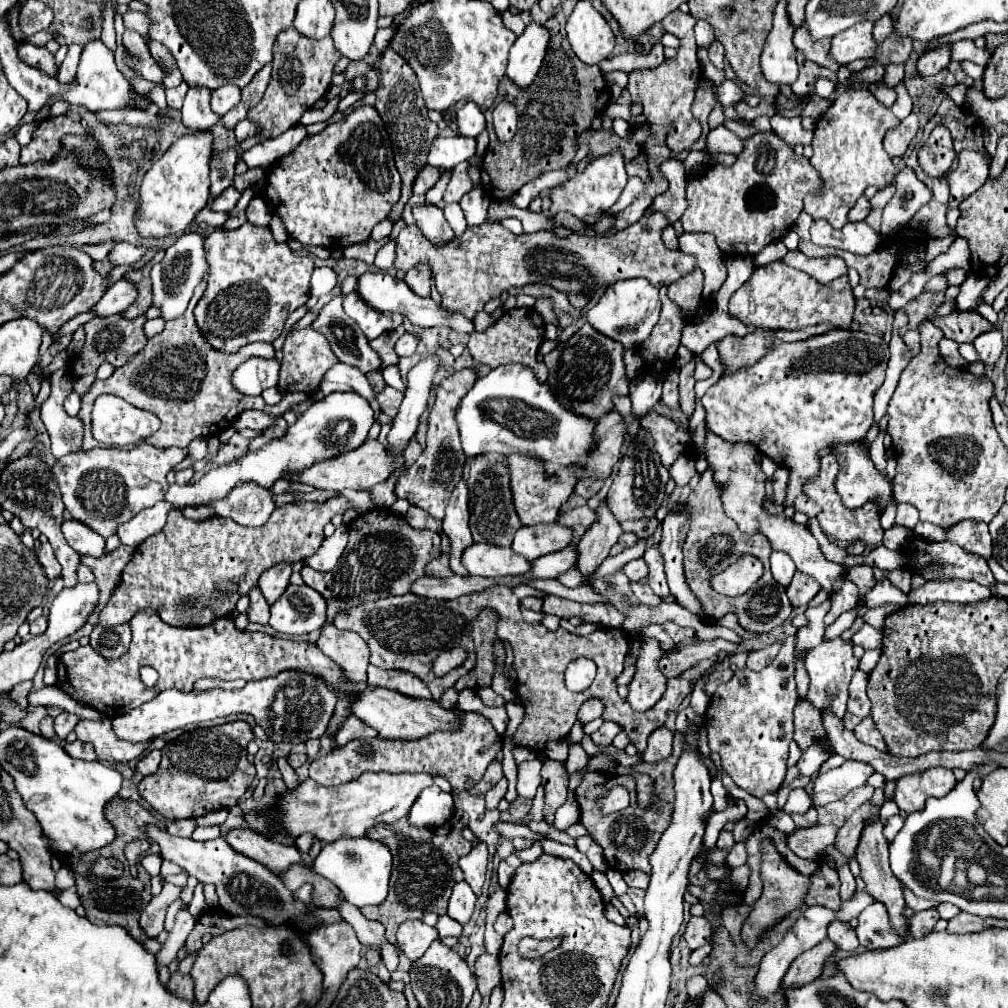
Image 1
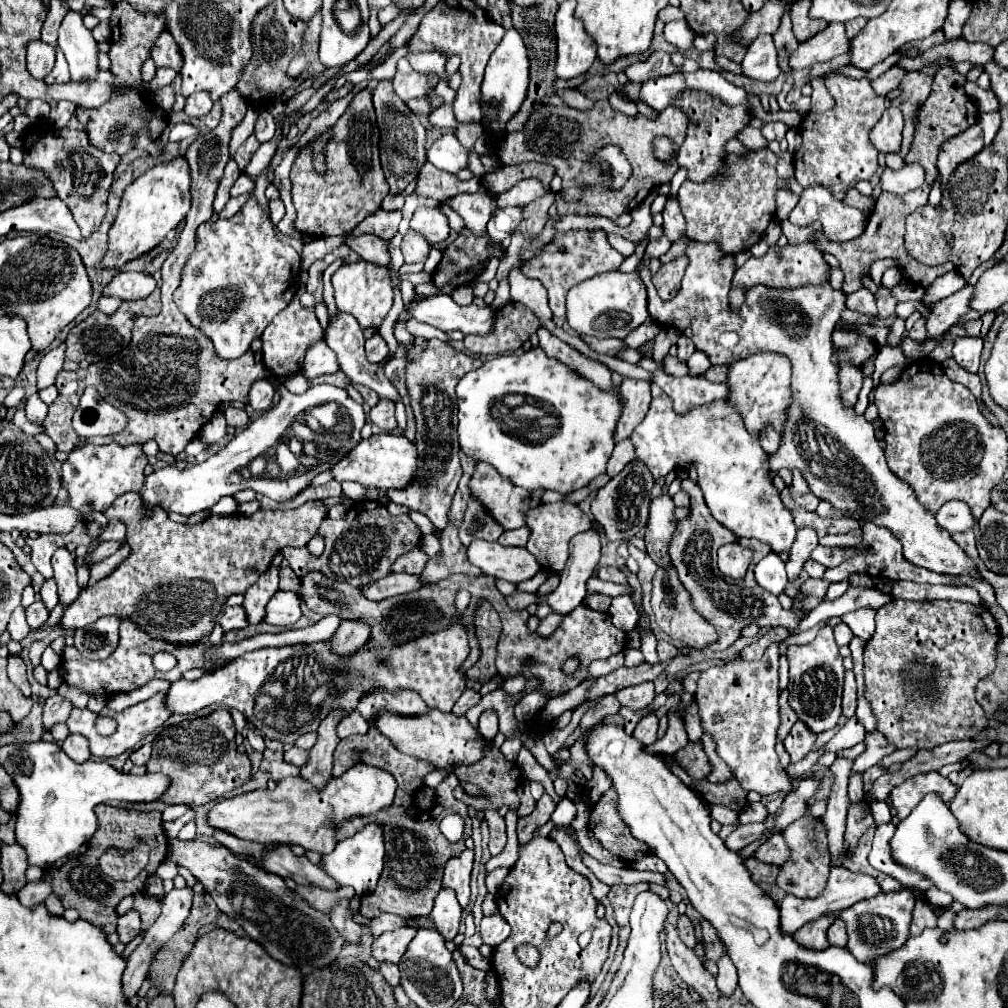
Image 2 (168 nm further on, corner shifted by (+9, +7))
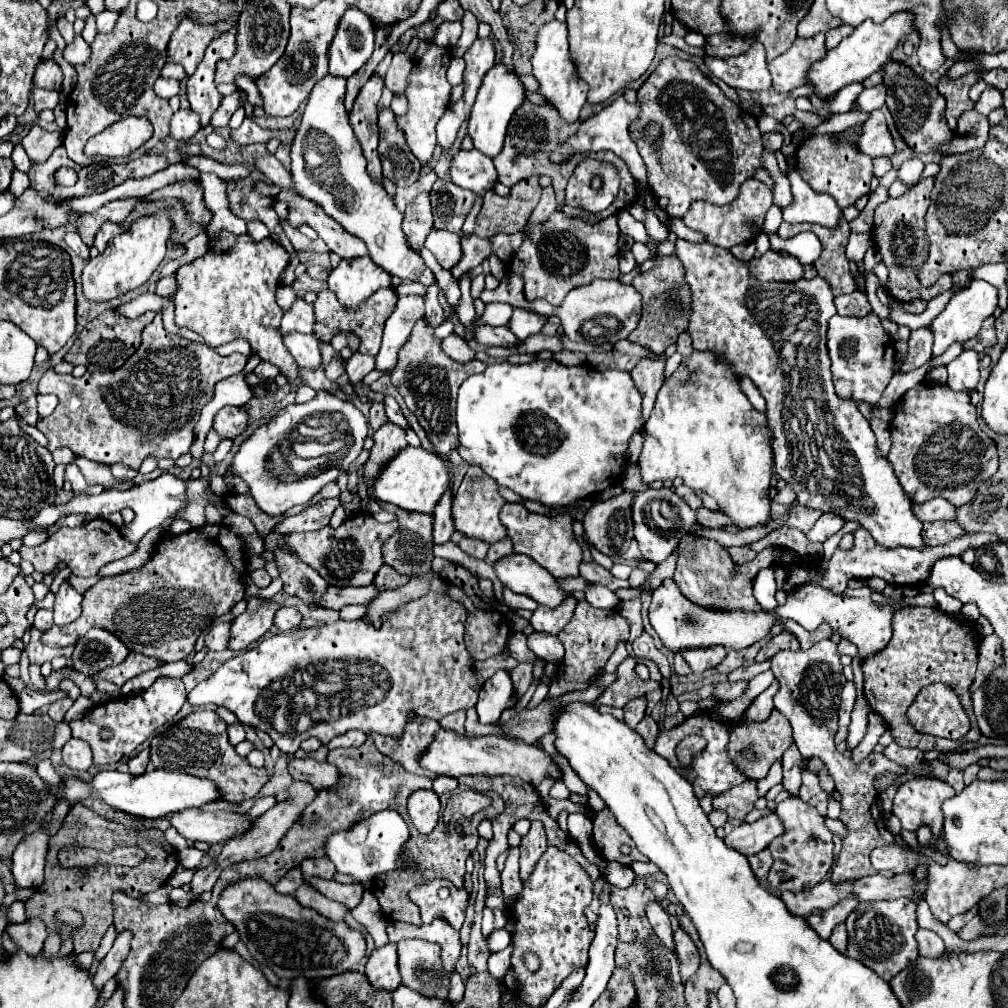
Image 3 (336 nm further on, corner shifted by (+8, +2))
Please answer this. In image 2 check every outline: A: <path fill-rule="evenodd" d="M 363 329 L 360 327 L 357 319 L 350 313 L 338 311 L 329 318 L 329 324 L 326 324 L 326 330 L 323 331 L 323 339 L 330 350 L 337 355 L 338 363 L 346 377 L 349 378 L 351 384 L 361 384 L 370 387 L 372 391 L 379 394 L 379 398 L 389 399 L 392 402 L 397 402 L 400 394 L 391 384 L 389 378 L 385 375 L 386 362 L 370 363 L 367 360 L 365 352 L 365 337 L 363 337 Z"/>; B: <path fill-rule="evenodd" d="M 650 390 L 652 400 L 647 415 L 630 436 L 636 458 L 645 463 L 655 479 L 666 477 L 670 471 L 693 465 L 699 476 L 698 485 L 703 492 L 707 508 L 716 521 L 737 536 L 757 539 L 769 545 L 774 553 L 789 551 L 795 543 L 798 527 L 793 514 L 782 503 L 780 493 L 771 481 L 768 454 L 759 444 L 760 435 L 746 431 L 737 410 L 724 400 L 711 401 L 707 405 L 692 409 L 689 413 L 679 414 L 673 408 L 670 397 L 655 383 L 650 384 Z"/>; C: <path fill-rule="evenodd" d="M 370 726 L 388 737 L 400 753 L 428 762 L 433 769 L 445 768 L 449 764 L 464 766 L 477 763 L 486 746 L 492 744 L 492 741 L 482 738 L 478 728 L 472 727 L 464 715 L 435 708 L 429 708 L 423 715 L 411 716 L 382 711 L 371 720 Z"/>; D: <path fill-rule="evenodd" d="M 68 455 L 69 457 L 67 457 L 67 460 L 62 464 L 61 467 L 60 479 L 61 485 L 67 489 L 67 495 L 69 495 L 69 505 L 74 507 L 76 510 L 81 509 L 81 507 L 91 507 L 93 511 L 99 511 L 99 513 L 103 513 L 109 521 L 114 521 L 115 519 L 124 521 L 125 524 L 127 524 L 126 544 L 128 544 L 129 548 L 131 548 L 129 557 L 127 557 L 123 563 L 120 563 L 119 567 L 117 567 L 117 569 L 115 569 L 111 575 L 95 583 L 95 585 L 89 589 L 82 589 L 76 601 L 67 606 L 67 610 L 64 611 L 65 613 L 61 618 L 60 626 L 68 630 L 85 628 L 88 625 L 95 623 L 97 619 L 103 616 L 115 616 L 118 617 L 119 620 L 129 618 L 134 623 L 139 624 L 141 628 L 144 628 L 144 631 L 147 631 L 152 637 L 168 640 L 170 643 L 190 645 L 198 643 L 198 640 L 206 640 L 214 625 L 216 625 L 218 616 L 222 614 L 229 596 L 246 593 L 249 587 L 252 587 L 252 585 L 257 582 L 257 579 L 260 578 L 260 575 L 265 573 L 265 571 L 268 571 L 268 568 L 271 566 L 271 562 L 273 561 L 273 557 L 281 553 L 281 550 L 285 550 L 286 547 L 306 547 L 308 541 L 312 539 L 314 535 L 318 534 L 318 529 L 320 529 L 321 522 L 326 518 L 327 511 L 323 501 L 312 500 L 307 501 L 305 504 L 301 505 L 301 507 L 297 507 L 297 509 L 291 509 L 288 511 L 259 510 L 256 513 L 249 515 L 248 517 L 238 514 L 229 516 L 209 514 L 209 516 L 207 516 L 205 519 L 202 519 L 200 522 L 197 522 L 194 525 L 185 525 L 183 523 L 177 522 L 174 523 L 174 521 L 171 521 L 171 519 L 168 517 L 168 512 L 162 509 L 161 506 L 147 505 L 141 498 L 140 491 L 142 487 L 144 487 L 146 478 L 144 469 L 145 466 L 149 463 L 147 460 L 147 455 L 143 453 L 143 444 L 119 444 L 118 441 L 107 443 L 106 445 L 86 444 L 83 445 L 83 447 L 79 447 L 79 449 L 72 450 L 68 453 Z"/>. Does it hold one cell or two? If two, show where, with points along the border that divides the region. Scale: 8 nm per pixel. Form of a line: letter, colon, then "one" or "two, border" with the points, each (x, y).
A: one
B: one
C: one
D: two, border (139, 493), (130, 491), (122, 494), (104, 514)

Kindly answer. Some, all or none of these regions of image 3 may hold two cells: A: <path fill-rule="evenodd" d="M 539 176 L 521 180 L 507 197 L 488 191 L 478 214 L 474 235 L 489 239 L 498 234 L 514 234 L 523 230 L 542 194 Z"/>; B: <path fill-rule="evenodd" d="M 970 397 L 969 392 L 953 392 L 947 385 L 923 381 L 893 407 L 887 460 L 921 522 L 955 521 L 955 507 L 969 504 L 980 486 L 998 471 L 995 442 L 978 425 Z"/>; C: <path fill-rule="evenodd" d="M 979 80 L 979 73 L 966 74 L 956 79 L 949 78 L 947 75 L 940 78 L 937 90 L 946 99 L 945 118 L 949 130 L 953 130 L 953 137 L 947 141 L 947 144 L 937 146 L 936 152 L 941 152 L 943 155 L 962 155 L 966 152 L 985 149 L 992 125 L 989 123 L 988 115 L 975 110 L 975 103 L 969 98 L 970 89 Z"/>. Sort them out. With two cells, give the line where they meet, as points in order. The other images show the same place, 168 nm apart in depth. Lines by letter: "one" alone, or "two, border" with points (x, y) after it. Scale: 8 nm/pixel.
A: one
B: two, border (913, 503), (938, 496), (947, 499), (955, 506)
C: two, border (974, 107), (967, 108), (957, 118), (956, 127), (953, 130)

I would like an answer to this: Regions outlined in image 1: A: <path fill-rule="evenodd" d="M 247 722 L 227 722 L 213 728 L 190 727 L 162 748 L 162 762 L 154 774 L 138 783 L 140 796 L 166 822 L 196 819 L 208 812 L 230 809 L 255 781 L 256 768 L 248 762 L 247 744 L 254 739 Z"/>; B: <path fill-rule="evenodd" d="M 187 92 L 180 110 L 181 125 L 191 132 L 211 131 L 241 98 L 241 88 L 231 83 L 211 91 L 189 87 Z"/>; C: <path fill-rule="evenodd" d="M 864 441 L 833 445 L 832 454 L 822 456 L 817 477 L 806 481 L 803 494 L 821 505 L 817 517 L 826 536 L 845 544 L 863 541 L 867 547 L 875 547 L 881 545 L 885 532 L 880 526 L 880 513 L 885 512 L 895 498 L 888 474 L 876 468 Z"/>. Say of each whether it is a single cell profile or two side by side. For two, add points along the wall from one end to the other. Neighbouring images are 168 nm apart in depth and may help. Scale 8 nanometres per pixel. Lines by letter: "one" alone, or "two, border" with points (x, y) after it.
A: one
B: two, border (211, 91), (209, 107), (220, 117)
C: two, border (832, 453), (838, 467), (833, 487), (841, 500), (851, 508), (870, 502), (879, 513)

